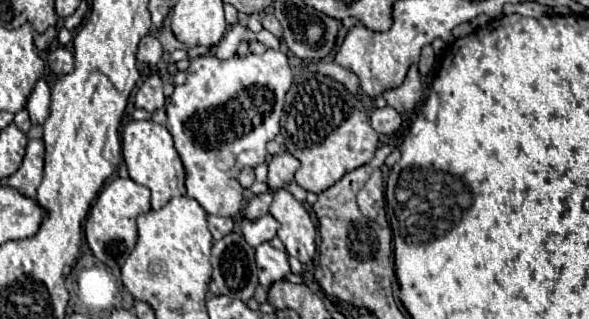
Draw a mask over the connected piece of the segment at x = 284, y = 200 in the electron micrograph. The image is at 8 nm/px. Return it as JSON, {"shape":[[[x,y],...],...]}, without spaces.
{"shape":[[[286,189],[274,193],[270,215],[280,223],[278,237],[282,239],[286,253],[300,263],[312,261],[316,253],[316,227],[308,211]]]}

